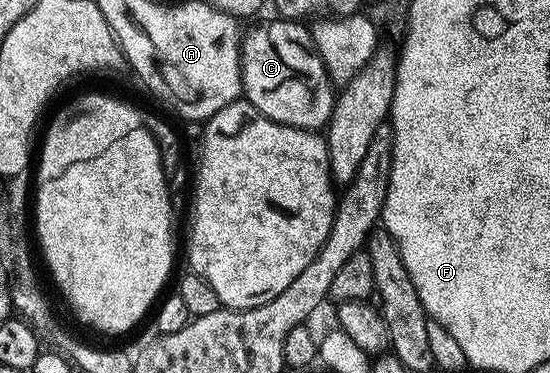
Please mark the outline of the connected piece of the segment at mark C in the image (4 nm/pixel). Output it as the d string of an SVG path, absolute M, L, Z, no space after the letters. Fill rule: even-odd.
M277 21L278 23L274 23L271 25L267 31L256 31L251 37L245 40L244 43L244 60L242 67L242 85L244 88L244 99L245 102L251 103L258 112L260 112L264 118L271 119L272 121L276 121L280 125L288 125L289 127L295 127L296 129L300 129L301 131L311 131L313 133L318 133L323 130L329 124L330 119L334 116L334 105L336 102L336 87L334 91L334 87L330 82L332 82L332 76L329 71L326 69L325 63L322 62L322 57L318 53L318 48L314 45L314 36L312 34L311 28L303 25L298 21Z

